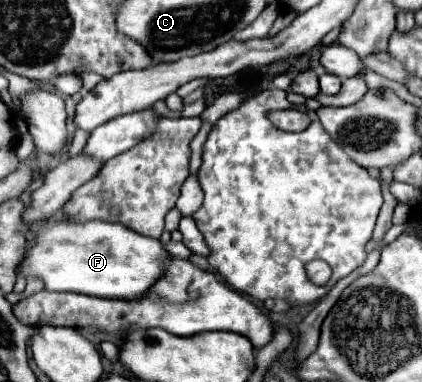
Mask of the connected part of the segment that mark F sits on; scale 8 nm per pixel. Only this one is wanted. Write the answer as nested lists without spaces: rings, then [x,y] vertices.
[[[46,219],[38,223],[36,239],[26,247],[24,259],[18,265],[16,273],[22,275],[24,279],[28,277],[40,279],[46,291],[72,291],[72,293],[84,293],[94,297],[110,297],[110,299],[140,299],[150,289],[150,285],[160,277],[168,257],[170,255],[164,251],[160,241],[142,237],[126,229],[122,223],[98,221],[98,219],[86,223]]]

